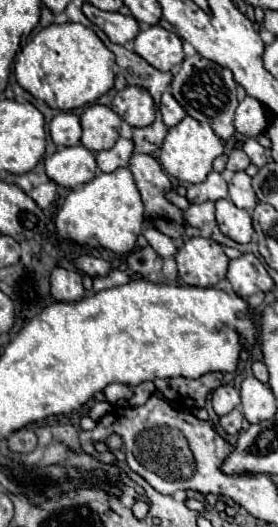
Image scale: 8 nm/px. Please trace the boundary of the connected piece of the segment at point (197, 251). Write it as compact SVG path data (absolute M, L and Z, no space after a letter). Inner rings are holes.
M189 238L175 256L179 278L191 286L215 286L225 278L229 258L213 238Z

